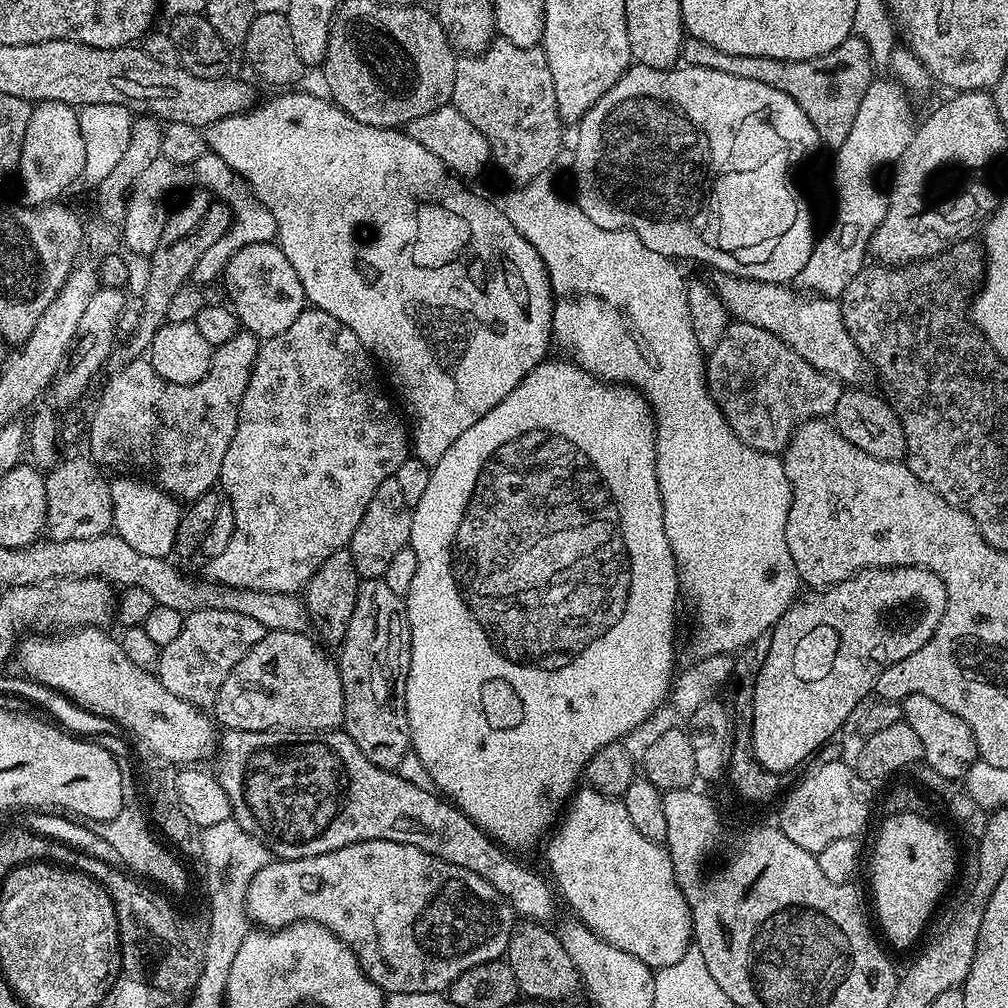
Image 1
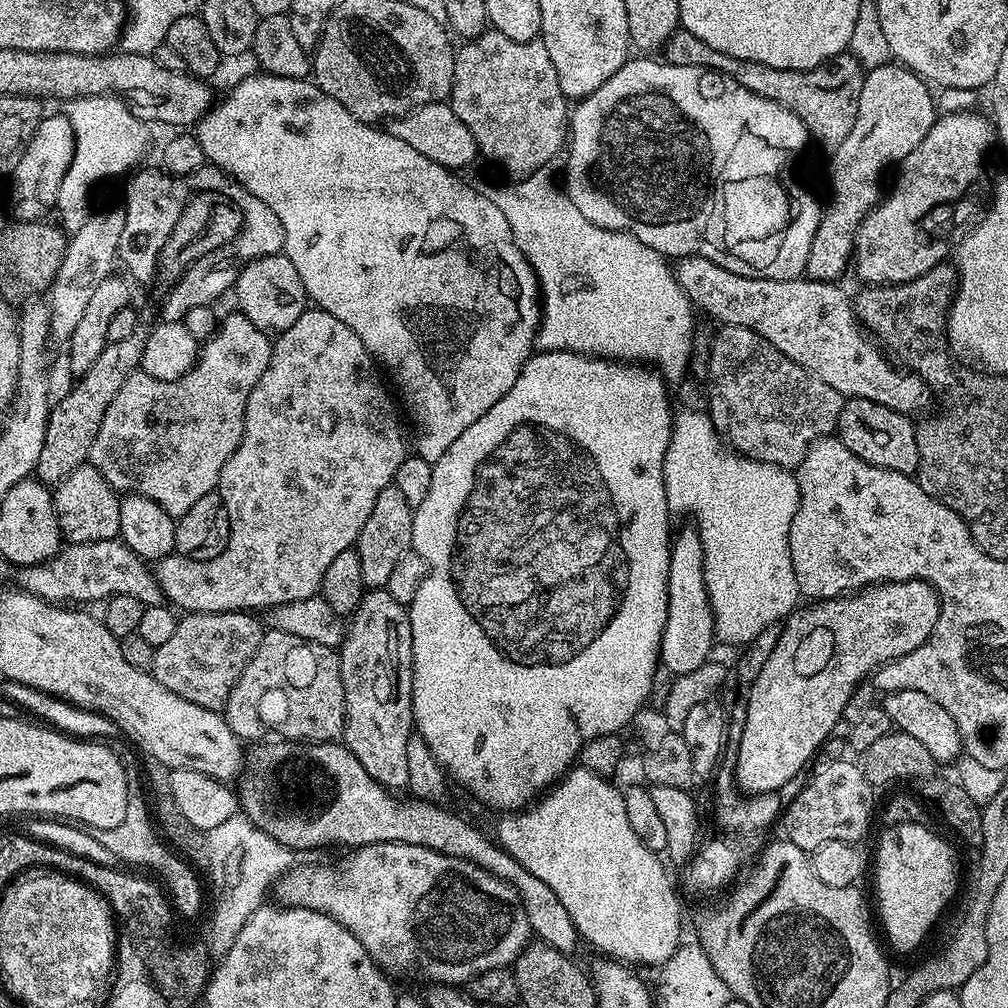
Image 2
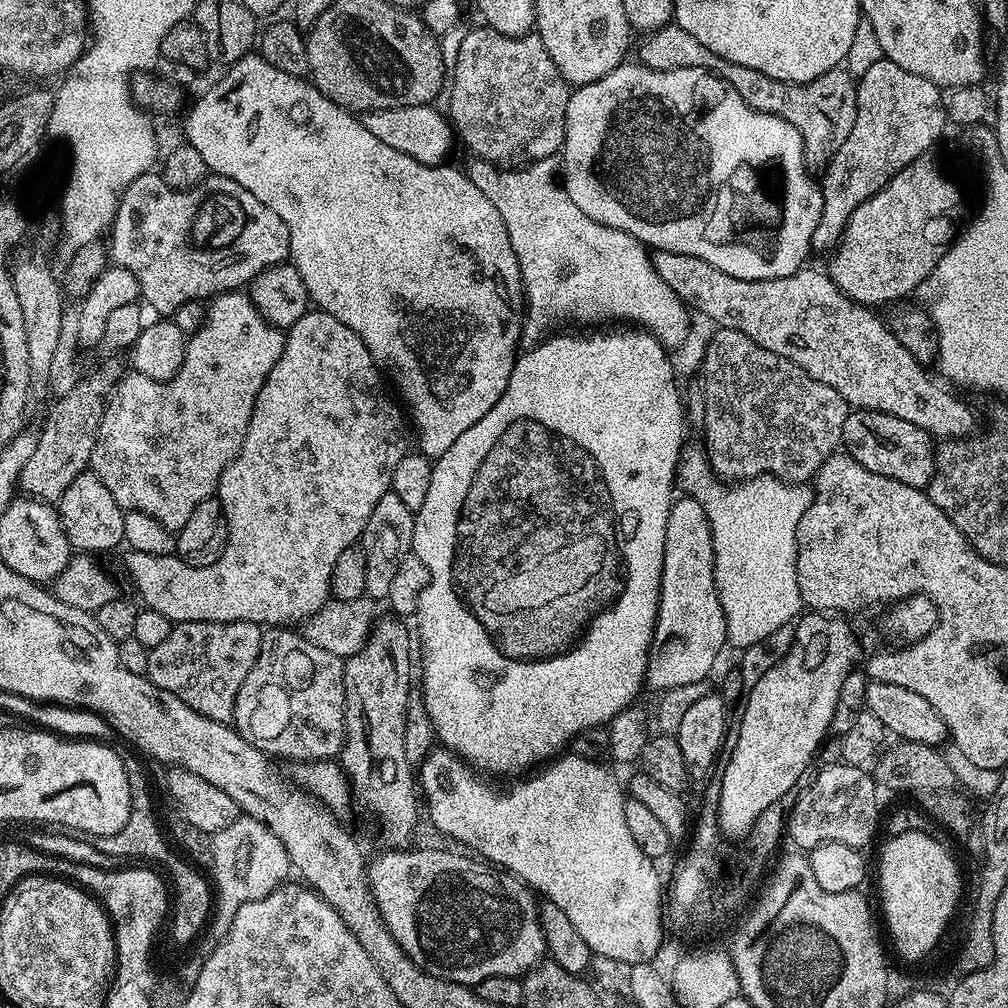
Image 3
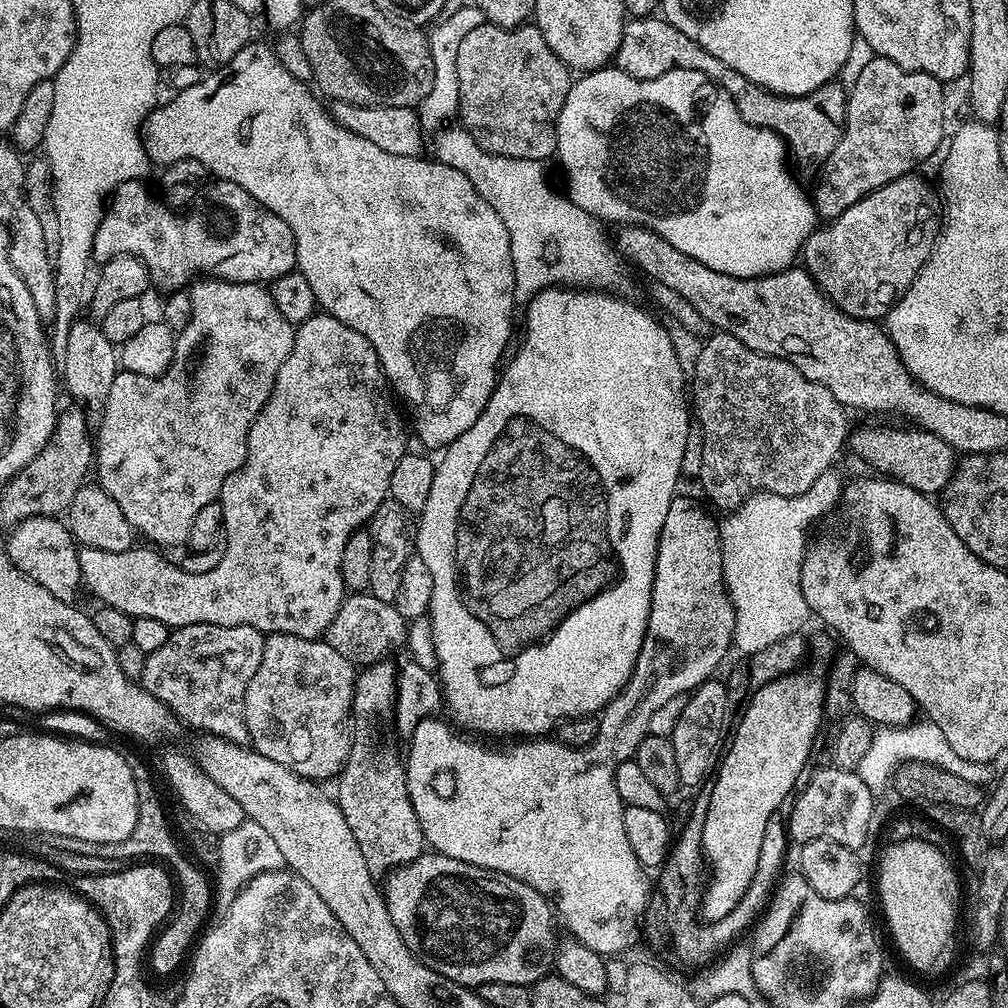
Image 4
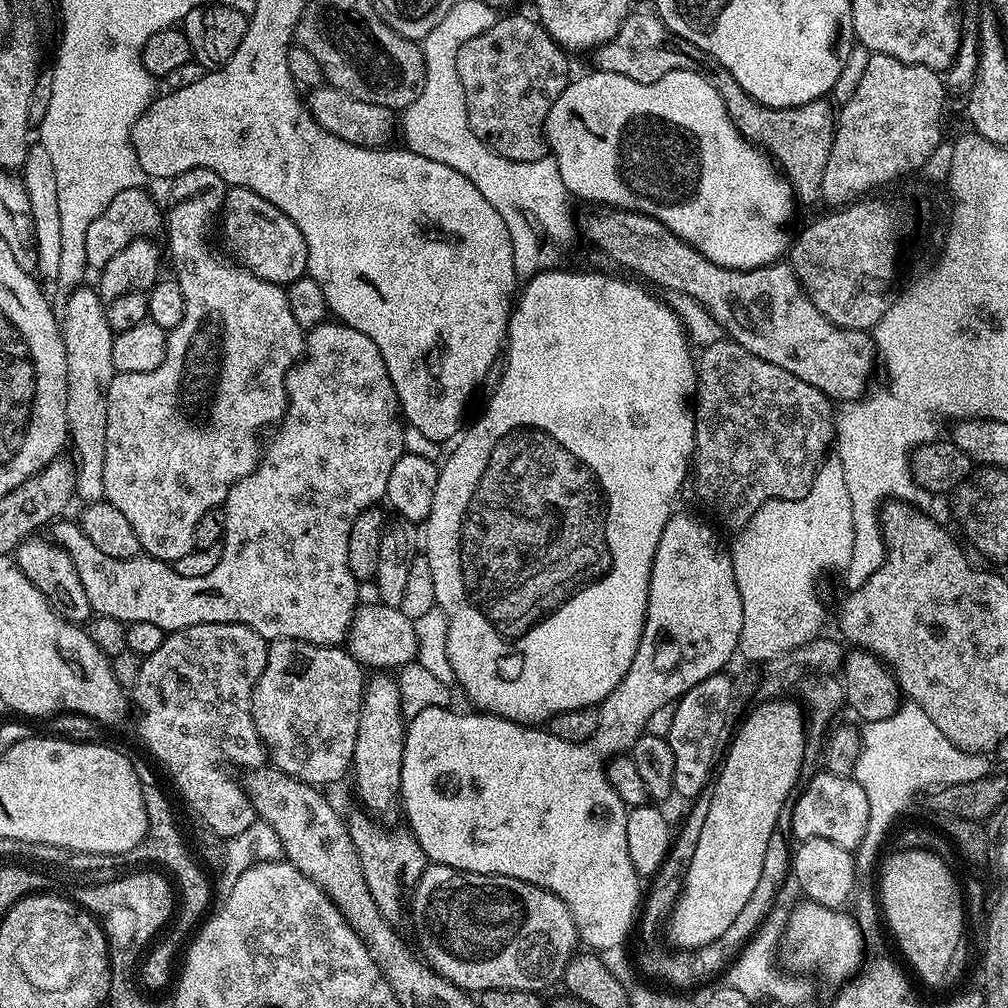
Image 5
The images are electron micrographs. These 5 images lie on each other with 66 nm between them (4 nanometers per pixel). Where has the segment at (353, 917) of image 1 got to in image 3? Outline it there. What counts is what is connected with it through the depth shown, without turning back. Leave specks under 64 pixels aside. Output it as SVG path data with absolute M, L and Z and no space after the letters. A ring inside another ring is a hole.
M415 848L384 850L373 864L371 861L367 865L368 885L372 887L378 910L398 946L406 950L413 962L435 976L475 986L495 976L523 977L545 959L538 900L524 881L463 851Z

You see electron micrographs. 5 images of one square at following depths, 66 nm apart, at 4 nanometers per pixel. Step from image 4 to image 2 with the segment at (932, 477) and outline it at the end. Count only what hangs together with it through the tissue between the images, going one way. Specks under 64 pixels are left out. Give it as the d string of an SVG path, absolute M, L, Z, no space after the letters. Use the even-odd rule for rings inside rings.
M848 398L836 423L835 435L846 446L846 450L850 450L850 454L858 454L862 462L912 474L919 469L920 455L916 424L908 420L911 419L905 413L890 410L890 406L878 406L878 402L870 402L866 398Z

